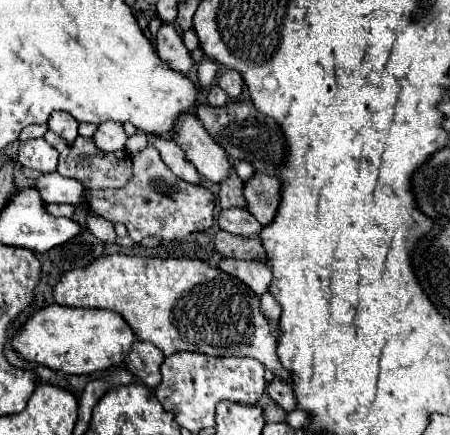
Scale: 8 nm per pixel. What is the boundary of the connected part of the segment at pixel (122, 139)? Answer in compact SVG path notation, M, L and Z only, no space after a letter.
M104 121L96 135L94 135L94 141L96 141L96 147L110 153L110 151L122 151L126 147L126 141L128 141L128 135L122 127L122 123L114 123L114 121Z

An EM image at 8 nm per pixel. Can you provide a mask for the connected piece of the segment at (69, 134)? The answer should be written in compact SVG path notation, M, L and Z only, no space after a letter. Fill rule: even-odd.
M54 111L48 121L48 127L66 141L74 141L78 137L78 125L80 123L66 111Z

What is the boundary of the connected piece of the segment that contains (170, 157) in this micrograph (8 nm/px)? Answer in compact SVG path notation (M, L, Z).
M148 135L148 139L160 151L162 161L168 165L168 169L176 177L180 177L188 183L194 183L194 185L200 183L200 175L198 175L196 167L186 159L184 151L172 139L166 139L166 137L160 137L160 135Z

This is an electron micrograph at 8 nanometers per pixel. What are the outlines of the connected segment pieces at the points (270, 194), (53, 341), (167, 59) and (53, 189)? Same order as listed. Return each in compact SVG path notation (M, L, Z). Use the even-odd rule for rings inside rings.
M252 173L252 177L244 183L244 197L246 207L252 215L262 223L268 225L274 219L278 203L280 203L280 181L266 175L266 173Z
M54 303L36 311L26 321L22 331L12 339L12 347L24 359L34 361L38 365L46 365L68 375L84 375L122 363L124 357L130 353L134 341L134 331L130 331L128 323L116 311L78 307L74 309Z
M166 23L156 33L156 53L158 57L162 57L164 63L180 73L188 73L194 65L194 61L190 59L190 51L184 47L176 29Z
M46 173L38 177L34 187L38 189L44 203L86 205L86 187L82 187L80 181L62 177L58 173Z

